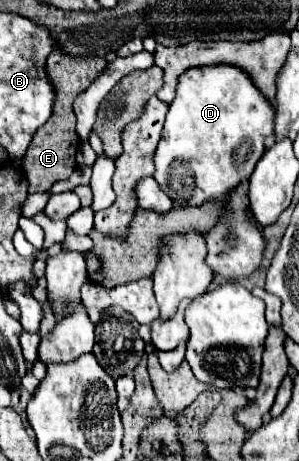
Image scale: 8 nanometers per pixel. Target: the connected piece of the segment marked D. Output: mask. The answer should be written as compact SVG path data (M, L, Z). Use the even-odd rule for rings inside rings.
M235 64L195 66L179 76L175 98L169 104L163 136L155 150L155 180L173 204L203 204L219 200L229 190L249 180L255 164L265 152L265 138L273 134L273 102L261 94L247 72Z

